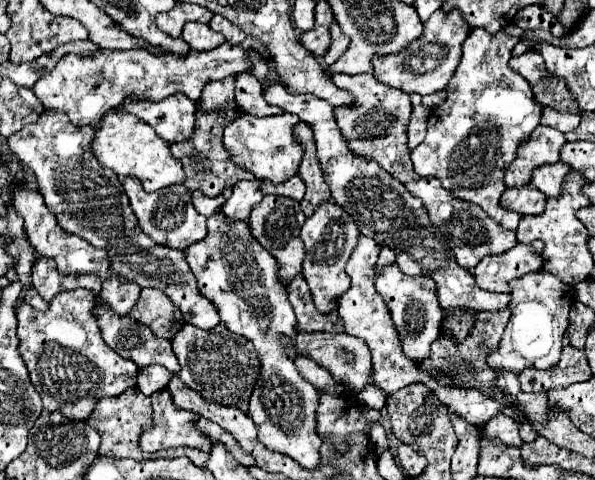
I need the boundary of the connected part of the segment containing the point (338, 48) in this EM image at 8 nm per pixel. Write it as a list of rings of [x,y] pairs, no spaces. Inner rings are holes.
[[[333,23],[333,45],[331,45],[329,53],[323,57],[325,63],[331,65],[331,63],[345,51],[345,45],[347,45],[347,43],[349,43],[349,41],[345,41],[345,35],[343,35],[341,29],[337,27],[337,23]]]

